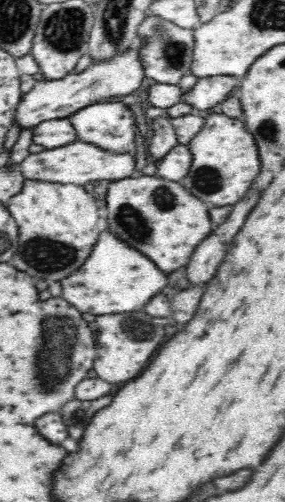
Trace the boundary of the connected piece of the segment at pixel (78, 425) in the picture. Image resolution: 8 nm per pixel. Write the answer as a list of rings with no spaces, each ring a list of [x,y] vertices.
[[[103,396],[95,402],[79,402],[75,400],[73,404],[67,404],[63,408],[65,412],[65,424],[69,424],[69,434],[73,440],[81,440],[83,432],[85,432],[85,426],[89,426],[89,420],[93,418],[93,414],[99,412],[99,408],[105,408],[109,402],[113,400],[113,396]]]

